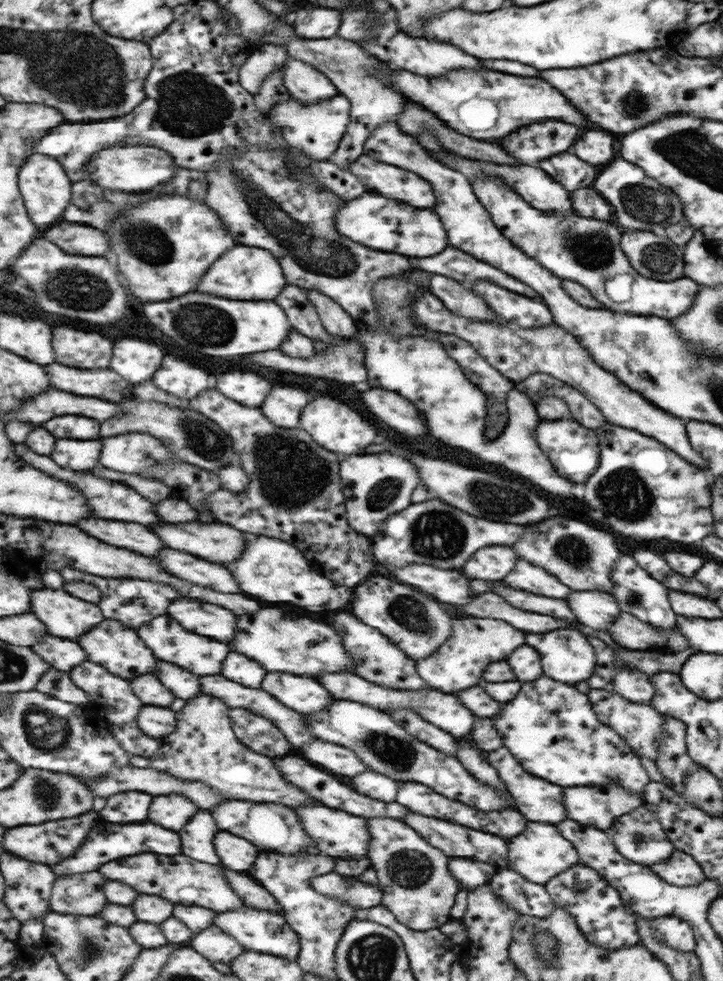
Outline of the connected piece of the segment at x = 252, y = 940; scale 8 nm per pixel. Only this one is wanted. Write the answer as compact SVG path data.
M244 904L246 908L236 908L232 912L222 912L220 918L216 918L214 922L218 927L222 927L224 931L232 933L234 937L238 938L238 941L246 947L248 951L258 951L266 954L280 955L289 959L298 959L302 950L302 937L300 933L296 932L296 929L292 927L292 924L288 922L288 919L284 914L278 914L278 912L270 912L270 910L258 910L258 908L248 908L247 904Z

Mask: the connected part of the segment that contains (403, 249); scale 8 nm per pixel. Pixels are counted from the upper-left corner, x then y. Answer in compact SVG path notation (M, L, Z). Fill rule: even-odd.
M374 191L364 192L364 196L347 201L338 212L338 230L345 236L374 250L402 254L407 257L424 258L439 254L450 246L442 228L442 219L434 209L417 209L408 203L380 196Z

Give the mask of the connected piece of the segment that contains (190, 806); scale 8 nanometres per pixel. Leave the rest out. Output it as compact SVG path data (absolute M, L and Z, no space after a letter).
M160 796L156 798L156 806L152 806L152 820L164 828L180 832L198 812L200 806L186 796Z

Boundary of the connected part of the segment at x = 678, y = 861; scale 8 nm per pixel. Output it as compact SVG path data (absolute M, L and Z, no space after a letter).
M676 850L667 862L660 865L648 867L655 876L658 876L661 881L666 881L672 886L698 886L700 882L707 880L704 875L701 864L693 858L692 855L686 854L681 850Z

